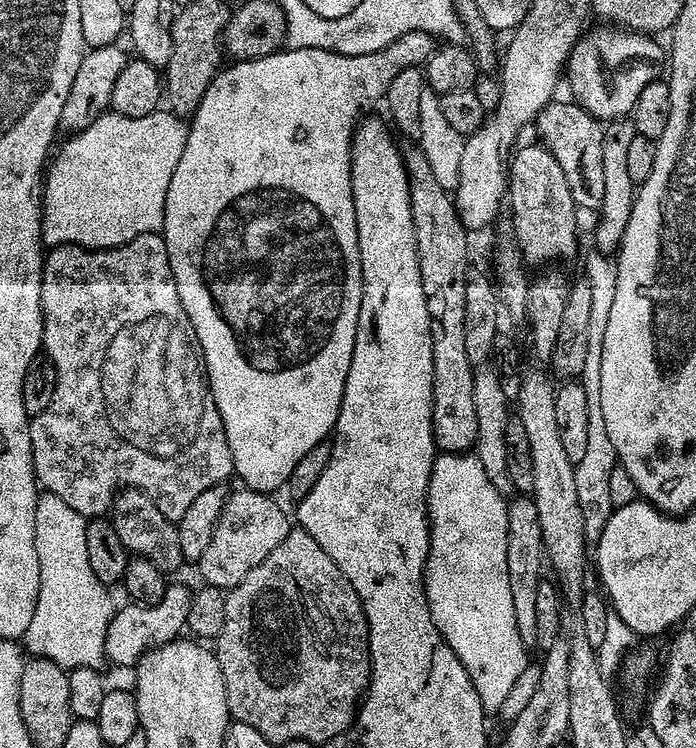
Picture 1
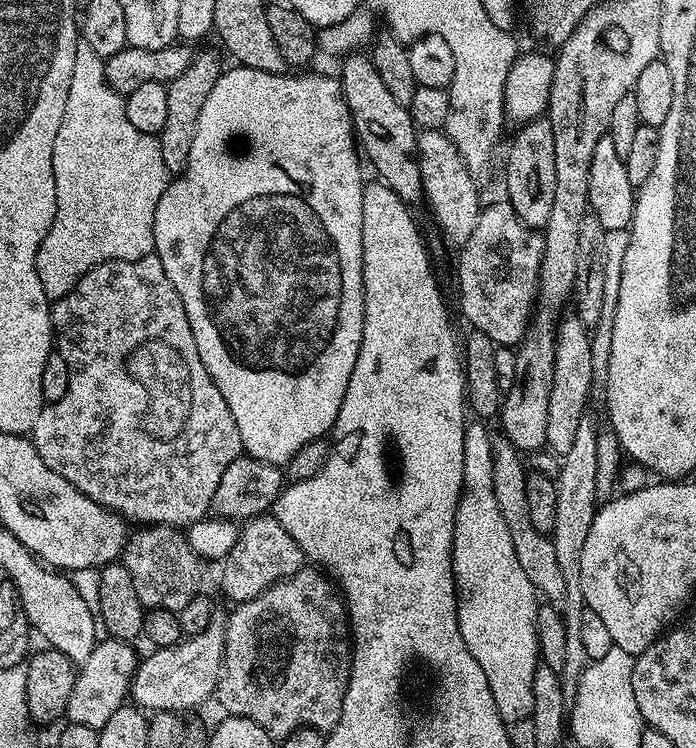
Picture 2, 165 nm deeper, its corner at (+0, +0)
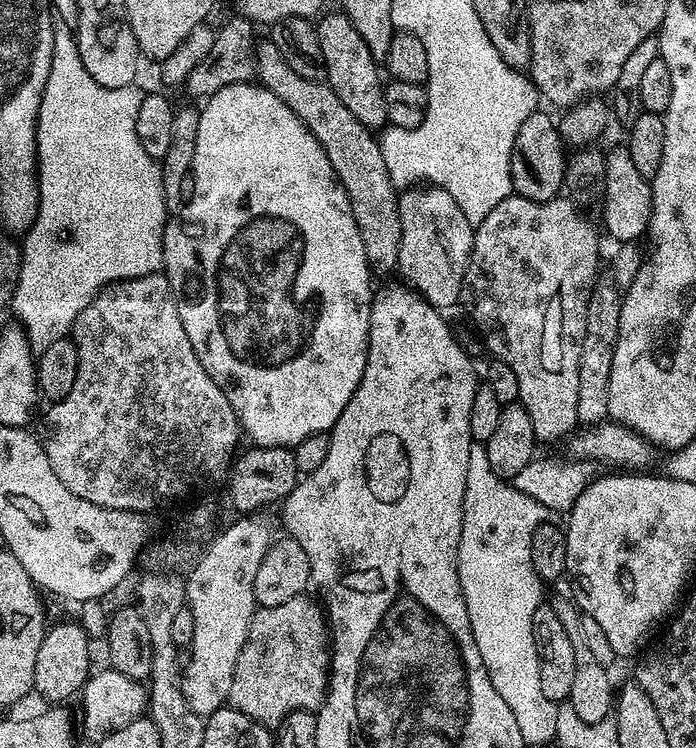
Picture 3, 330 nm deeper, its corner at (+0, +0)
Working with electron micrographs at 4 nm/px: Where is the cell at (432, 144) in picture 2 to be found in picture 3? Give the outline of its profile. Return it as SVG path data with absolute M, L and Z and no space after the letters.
M420 186L415 190L404 190L398 196L400 202L400 221L402 222L402 242L398 250L398 272L403 283L415 290L427 303L434 307L447 310L451 304L461 303L460 291L466 278L466 266L472 253L472 234L474 225L462 214L462 206L450 198L444 188Z

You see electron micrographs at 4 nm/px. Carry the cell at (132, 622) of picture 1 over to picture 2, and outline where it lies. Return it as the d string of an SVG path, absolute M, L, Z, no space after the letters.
M113 638L101 639L93 647L93 652L79 665L74 690L68 699L67 719L74 724L99 730L106 726L114 710L125 707L126 697L132 686L132 675L136 673L137 657L132 657L130 647L122 647L121 641Z

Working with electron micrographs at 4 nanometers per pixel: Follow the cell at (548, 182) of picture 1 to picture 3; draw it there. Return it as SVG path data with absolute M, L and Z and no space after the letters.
M537 110L518 126L518 138L514 138L514 150L510 162L512 191L534 202L555 200L564 187L566 145L560 138L560 129L555 119L551 120L543 110Z

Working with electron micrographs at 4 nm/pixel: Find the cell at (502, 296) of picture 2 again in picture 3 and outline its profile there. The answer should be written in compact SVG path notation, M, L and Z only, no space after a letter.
M515 194L507 196L502 202L498 202L498 206L494 206L494 210L490 210L490 214L486 214L486 218L482 218L480 224L475 225L470 262L466 266L466 278L462 282L460 291L462 308L468 311L473 326L480 331L485 346L492 351L491 355L497 360L506 362L518 377L520 395L518 402L526 410L526 414L530 414L530 422L534 426L537 441L544 443L545 440L548 444L571 437L578 428L578 362L582 354L582 338L586 338L586 306L590 302L592 287L598 282L596 271L600 268L601 236L598 228L596 233L595 226L580 212L583 211L568 198L534 202L530 198L522 198Z

